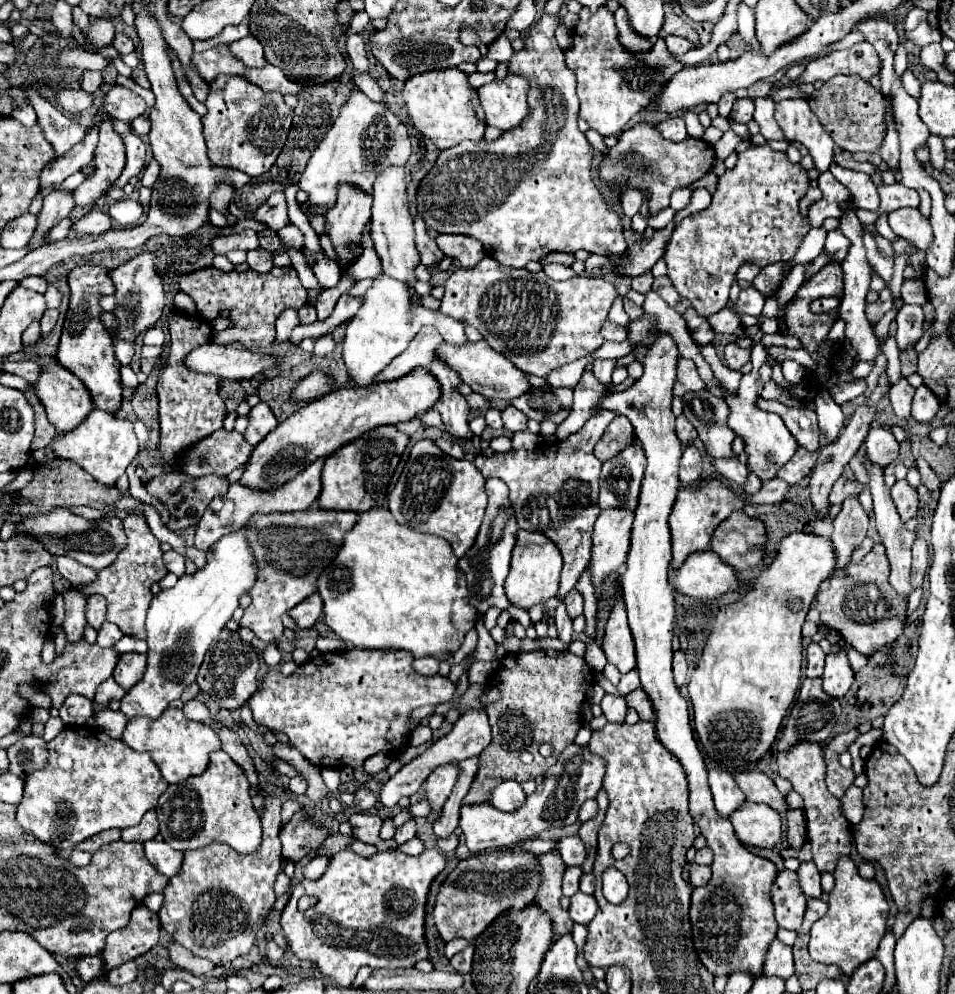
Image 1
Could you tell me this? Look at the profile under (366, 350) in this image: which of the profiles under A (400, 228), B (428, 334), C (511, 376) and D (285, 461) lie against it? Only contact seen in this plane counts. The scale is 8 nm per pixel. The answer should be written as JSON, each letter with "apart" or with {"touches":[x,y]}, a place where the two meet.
{"A":{"touches":[405,284]},"B":{"touches":[409,343]},"C":{"touches":[455,344]},"D":{"touches":[364,386]}}

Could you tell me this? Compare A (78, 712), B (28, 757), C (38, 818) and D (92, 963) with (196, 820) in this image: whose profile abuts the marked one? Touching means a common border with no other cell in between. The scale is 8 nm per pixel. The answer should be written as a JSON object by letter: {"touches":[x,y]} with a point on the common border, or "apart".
{"A":"apart","B":"apart","C":{"touches":[160,795]},"D":"apart"}

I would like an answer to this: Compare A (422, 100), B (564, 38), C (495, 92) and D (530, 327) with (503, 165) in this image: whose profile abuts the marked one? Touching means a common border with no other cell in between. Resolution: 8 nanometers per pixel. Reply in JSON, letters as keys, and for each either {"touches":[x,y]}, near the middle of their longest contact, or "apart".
{"A":{"touches":[460,142]},"B":{"touches":[555,37]},"C":{"touches":[526,98]},"D":{"touches":[503,263]}}

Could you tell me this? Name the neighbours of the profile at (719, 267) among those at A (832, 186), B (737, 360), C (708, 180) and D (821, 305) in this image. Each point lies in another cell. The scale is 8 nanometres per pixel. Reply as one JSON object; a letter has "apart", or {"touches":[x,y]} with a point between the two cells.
{"A":{"touches":[809,221]},"B":"apart","C":{"touches":[716,186]},"D":"apart"}

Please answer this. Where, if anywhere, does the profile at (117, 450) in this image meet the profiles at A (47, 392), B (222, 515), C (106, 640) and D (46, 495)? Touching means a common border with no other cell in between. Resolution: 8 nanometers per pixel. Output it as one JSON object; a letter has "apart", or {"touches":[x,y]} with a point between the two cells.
{"A":{"touches":[77,425]},"B":"apart","C":"apart","D":{"touches":[88,472]}}

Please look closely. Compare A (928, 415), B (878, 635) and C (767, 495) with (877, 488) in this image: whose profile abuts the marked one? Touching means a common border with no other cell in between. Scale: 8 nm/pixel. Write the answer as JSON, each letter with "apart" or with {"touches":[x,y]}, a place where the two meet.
{"A":"apart","B":{"touches":[889,572]},"C":"apart"}

